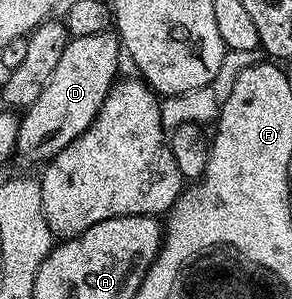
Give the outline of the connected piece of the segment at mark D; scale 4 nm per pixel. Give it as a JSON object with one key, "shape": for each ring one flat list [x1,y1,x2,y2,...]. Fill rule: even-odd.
{"shape":[[111,30,94,33,90,37,69,38,54,74,50,81,46,81,46,89,42,89,38,101,20,115,16,155,41,161,53,159,88,130,102,109,112,84,117,82,120,55,122,59,122,44]]}

